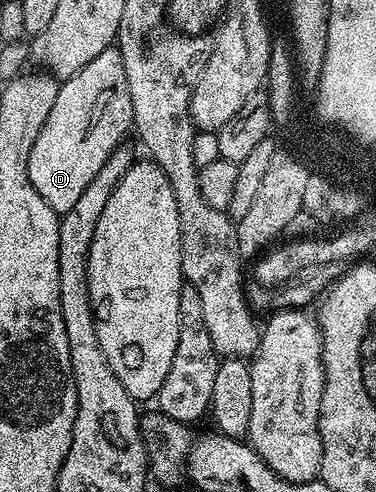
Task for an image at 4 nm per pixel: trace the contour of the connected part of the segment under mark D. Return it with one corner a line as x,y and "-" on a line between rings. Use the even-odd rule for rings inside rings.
109,48
98,52
86,68
82,68
74,76
60,82
60,91
54,99
54,108
50,108
50,116
46,116
46,124
42,124
42,132
38,132
38,140
34,140
34,148
30,148
28,175
30,184
34,184
34,192
50,204
57,216
70,212
74,203
86,192
90,180
98,176
102,164
110,160
110,156
125,141
124,137
133,129
132,105
130,104
130,84
126,84
126,64
122,64
119,49

